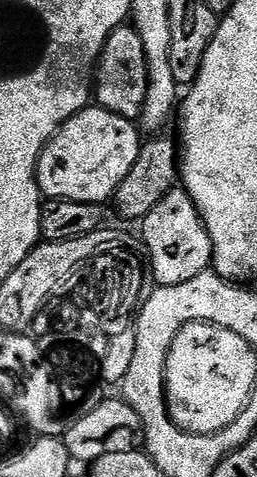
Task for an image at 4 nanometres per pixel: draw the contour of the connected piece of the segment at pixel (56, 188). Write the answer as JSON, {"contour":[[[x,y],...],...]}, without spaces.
{"contour":[[[88,106],[78,112],[69,122],[55,133],[55,137],[48,140],[39,159],[39,191],[47,200],[72,200],[86,204],[106,205],[119,191],[125,182],[129,170],[139,157],[141,147],[141,132],[132,121],[121,118],[109,110],[98,106]]]}

